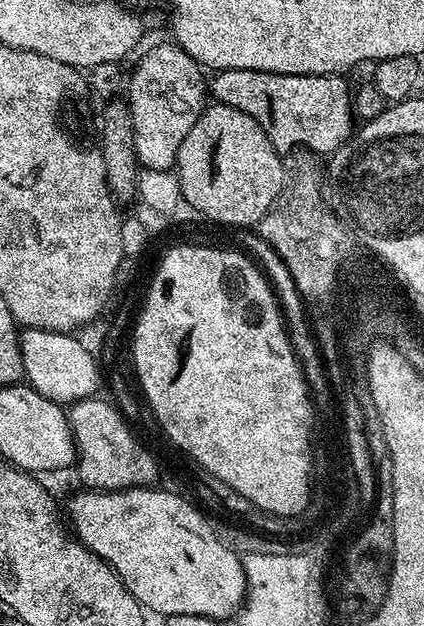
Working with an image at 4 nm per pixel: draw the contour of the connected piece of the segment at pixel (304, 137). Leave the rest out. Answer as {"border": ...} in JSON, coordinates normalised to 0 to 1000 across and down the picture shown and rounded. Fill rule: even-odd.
{"border":[[[517,112],[493,126],[493,155],[604,192],[658,243],[696,236],[776,249],[811,232],[840,201],[830,144],[795,118],[644,118],[601,112]]]}

